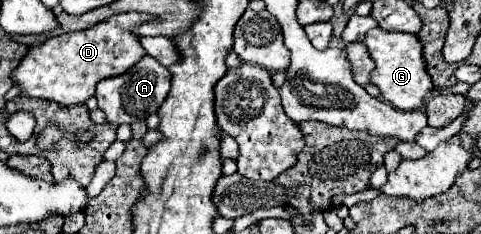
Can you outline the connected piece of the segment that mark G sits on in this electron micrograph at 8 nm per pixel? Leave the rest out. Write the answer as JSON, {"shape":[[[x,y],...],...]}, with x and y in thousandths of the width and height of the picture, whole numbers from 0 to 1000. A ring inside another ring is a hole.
{"shape":[[[775,120],[759,154],[759,197],[780,265],[780,299],[771,316],[771,350],[788,368],[796,419],[817,444],[825,470],[875,470],[884,427],[900,393],[896,325],[888,316],[879,256],[879,188],[867,145],[834,145],[805,137],[792,120]]]}

